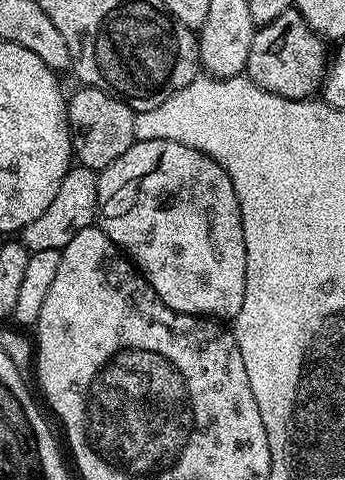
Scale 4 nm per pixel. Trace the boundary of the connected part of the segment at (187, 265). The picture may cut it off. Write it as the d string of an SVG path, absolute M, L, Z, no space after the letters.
M163 139L134 140L132 147L123 151L123 155L119 155L119 159L115 159L115 163L111 163L106 169L97 173L97 217L102 231L124 250L133 264L145 274L147 283L156 291L164 305L171 307L176 313L186 313L192 317L236 319L239 315L239 307L243 307L243 291L247 275L247 247L243 243L243 223L235 187L231 183L227 171L223 171L223 167L219 167L219 163L215 163L215 159L211 159L206 153L200 153L191 147L183 147Z

